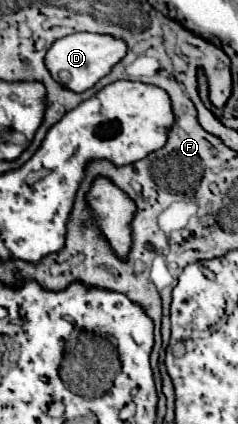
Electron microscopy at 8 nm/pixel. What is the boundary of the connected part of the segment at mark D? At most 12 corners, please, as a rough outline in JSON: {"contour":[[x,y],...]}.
{"contour":[[74,33],[46,51],[52,79],[90,89],[126,55],[110,35]]}

